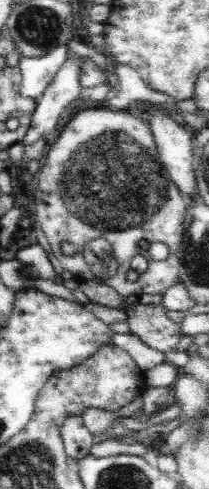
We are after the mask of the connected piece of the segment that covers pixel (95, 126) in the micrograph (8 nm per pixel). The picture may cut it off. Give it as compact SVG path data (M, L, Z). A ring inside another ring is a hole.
M97 107L97 108L90 108L89 111L87 109L79 111L77 115L74 115L72 119L69 120L63 131L60 133L58 139L54 141L49 149L45 153L44 162L41 168L41 174L39 175L35 200L36 200L36 221L42 227L43 233L45 233L48 242L51 245L52 252L54 253L55 257L61 262L62 267L67 269L73 274L73 277L76 281L93 281L99 282L103 285L108 285L109 287L113 288L119 295L138 295L139 297L142 295L157 295L158 293L163 295L165 290L169 289L178 279L178 269L179 267L179 260L178 260L178 249L182 245L182 241L185 238L185 217L187 217L187 213L189 211L189 201L183 201L181 198L181 192L179 192L179 188L177 188L177 184L174 184L172 181L169 181L168 176L165 175L166 171L161 167L159 161L159 149L156 148L156 143L154 142L153 134L151 133L150 125L147 122L143 122L141 119L137 118L133 113L127 113L125 111L117 110L112 111L108 107ZM98 237L105 238L112 247L113 255L118 263L117 269L117 278L116 279L105 279L105 278L98 278L87 265L87 262L84 260L83 255L83 248L89 241L92 239L97 239ZM141 239L145 239L145 241L150 242L161 242L165 243L169 249L169 256L165 260L155 259L153 258L149 252L143 250L139 246L139 241ZM63 241L68 241L71 245L74 245L75 251L74 254L69 256L63 254L61 252L61 243ZM137 254L143 255L145 259L148 261L148 268L147 270L139 275L137 281L130 282L127 280L126 273L131 269L130 261L135 257Z

